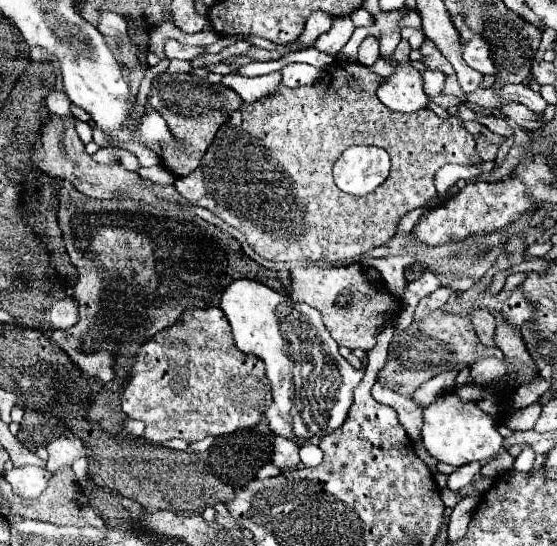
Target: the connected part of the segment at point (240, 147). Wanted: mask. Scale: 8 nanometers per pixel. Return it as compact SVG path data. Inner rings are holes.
M346 59L332 65L334 73L324 73L324 77L310 87L288 89L282 85L276 95L244 103L238 113L232 113L224 129L216 133L200 161L200 171L218 171L220 183L246 183L246 191L262 191L262 199L266 199L268 211L272 211L270 217L276 219L276 225L282 225L282 235L308 237L308 257L312 257L312 263L338 263L380 247L394 235L400 217L434 199L434 175L442 165L480 161L476 141L460 119L440 119L430 109L420 109L410 115L390 111L376 97L380 85L376 73ZM354 143L378 145L386 149L392 159L390 179L364 197L346 195L332 181L334 161Z

